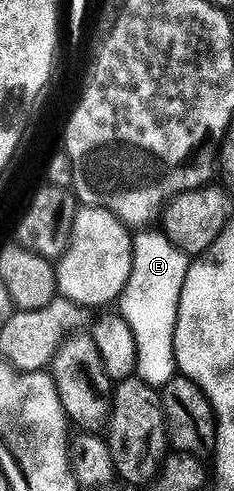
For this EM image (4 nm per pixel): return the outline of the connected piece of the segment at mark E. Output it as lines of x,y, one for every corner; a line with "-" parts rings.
142,229
133,236
134,264
129,288
120,303
120,318
134,334
135,349
140,353
141,374
165,380
176,371
174,334
178,324
180,293
190,266
188,256
172,244
168,236
161,230
150,230
154,229

